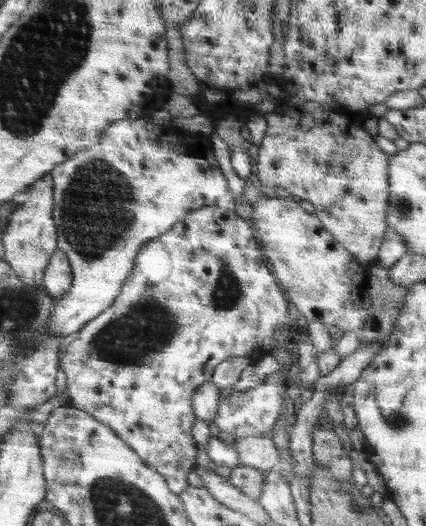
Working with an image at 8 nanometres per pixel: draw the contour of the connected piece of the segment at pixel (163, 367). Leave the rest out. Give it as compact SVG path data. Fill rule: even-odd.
M209 206L190 213L184 221L179 222L170 232L163 234L160 238L150 241L137 258L137 265L133 275L125 282L122 294L117 301L105 313L89 322L79 332L79 337L72 341L61 356L61 368L68 377L67 387L73 398L73 405L80 408L88 415L94 416L100 422L105 423L114 429L126 443L133 447L133 450L142 456L150 466L166 475L172 490L181 495L191 485L190 476L194 472L198 462L198 450L201 447L196 444L192 435L192 428L196 424L198 415L194 413L194 396L206 382L213 380L218 366L234 357L250 357L253 360L262 358L276 348L278 344L284 344L288 340L288 328L290 318L288 316L288 302L284 300L283 288L272 276L264 250L260 250L252 228L246 224L238 214L220 206Z

